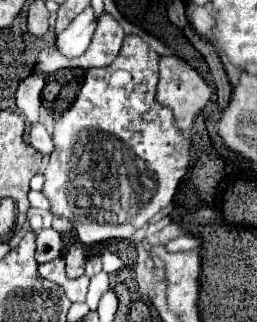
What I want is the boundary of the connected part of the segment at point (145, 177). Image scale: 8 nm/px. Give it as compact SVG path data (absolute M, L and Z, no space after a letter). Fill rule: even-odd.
M127 35L117 59L107 67L89 69L77 99L55 121L55 151L51 153L49 165L45 169L43 193L51 201L53 215L63 215L73 221L83 245L131 237L155 213L159 213L173 201L177 185L187 173L191 161L189 143L177 129L171 109L155 103L157 59L167 59L171 55L175 53L167 49L167 55L159 56L153 49L149 49L149 45L145 45L145 41L141 41L141 37Z

